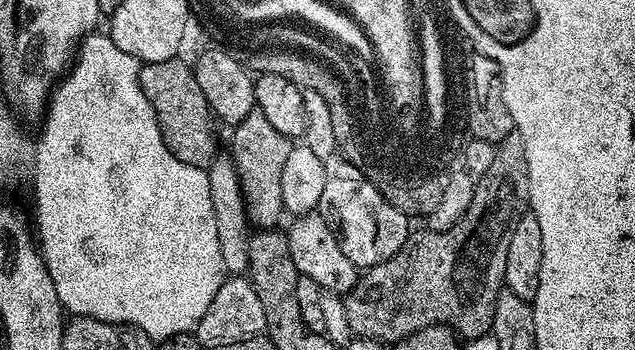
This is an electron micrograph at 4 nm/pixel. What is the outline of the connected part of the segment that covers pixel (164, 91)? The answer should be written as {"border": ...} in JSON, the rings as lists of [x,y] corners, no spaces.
{"border":[[[175,58],[142,64],[138,73],[140,90],[144,90],[144,98],[148,98],[148,102],[152,102],[152,110],[156,110],[158,125],[168,150],[172,150],[172,154],[176,154],[176,158],[188,166],[209,169],[220,152],[218,140],[214,137],[216,120],[196,82],[193,67],[185,64],[182,58]]]}

